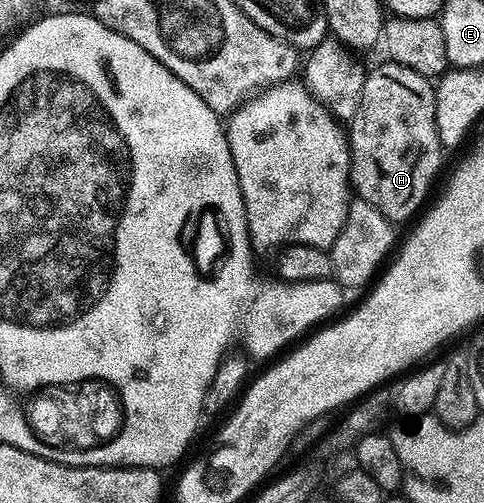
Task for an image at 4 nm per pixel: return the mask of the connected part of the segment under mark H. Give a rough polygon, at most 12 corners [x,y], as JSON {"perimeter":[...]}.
{"perimeter":[[390,61],[349,121],[350,186],[412,218],[443,167],[435,87]]}

